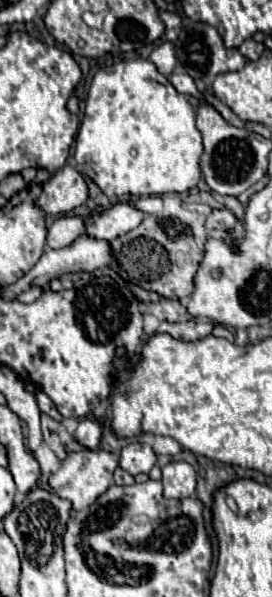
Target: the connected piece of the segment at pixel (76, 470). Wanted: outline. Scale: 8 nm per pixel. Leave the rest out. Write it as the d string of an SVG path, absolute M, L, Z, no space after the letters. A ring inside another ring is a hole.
M83 449L79 453L71 453L63 463L61 469L55 471L49 477L49 485L55 489L55 493L67 501L71 501L75 511L81 511L89 505L93 505L93 501L105 493L109 489L109 485L113 483L113 471L119 465L119 457L115 457L113 453L107 451L91 451L91 449Z

